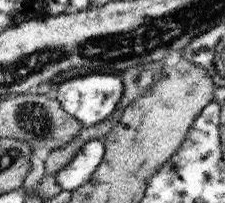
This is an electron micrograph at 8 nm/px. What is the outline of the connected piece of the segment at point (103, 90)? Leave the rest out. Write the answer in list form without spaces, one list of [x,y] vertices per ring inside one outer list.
[[[89,74],[61,82],[54,97],[61,108],[83,125],[103,122],[116,111],[123,96],[121,75]]]

